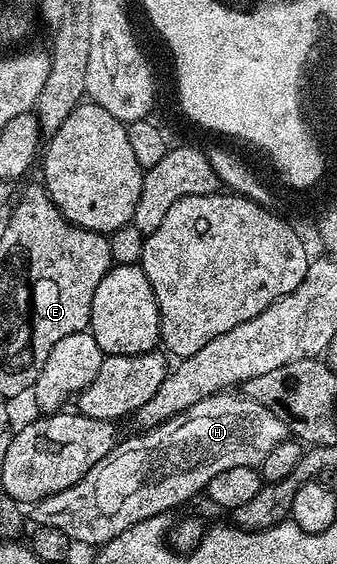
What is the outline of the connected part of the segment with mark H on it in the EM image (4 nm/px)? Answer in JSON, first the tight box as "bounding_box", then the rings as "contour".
{"bounding_box":[33,390,288,546],"contour":[[[227,390],[216,396],[209,396],[196,406],[184,410],[180,415],[173,416],[168,422],[149,429],[145,434],[134,434],[127,440],[119,439],[111,452],[106,455],[76,486],[63,492],[44,497],[33,505],[35,521],[38,524],[56,526],[56,530],[64,530],[71,541],[82,544],[101,546],[107,544],[116,534],[128,530],[136,522],[147,520],[153,516],[166,514],[169,508],[178,508],[186,504],[197,492],[201,493],[216,474],[224,470],[232,470],[232,466],[261,465],[262,459],[270,453],[282,440],[287,439],[288,425],[268,406],[248,398],[245,394],[233,396]]]}

